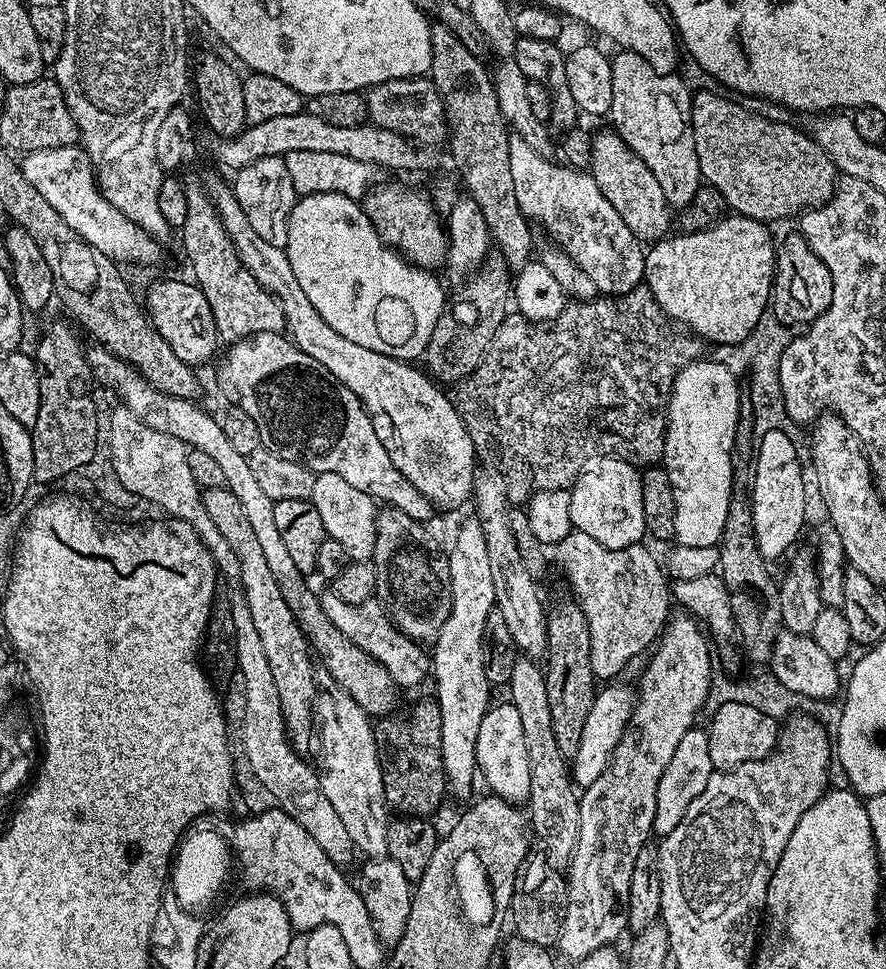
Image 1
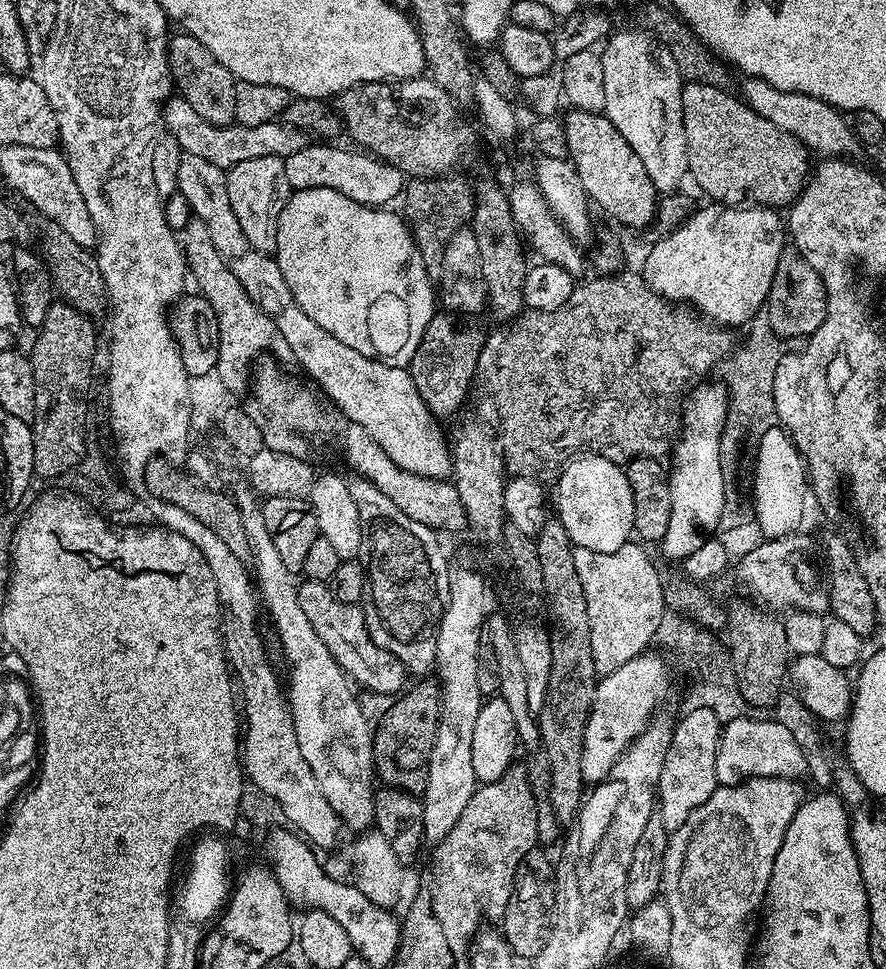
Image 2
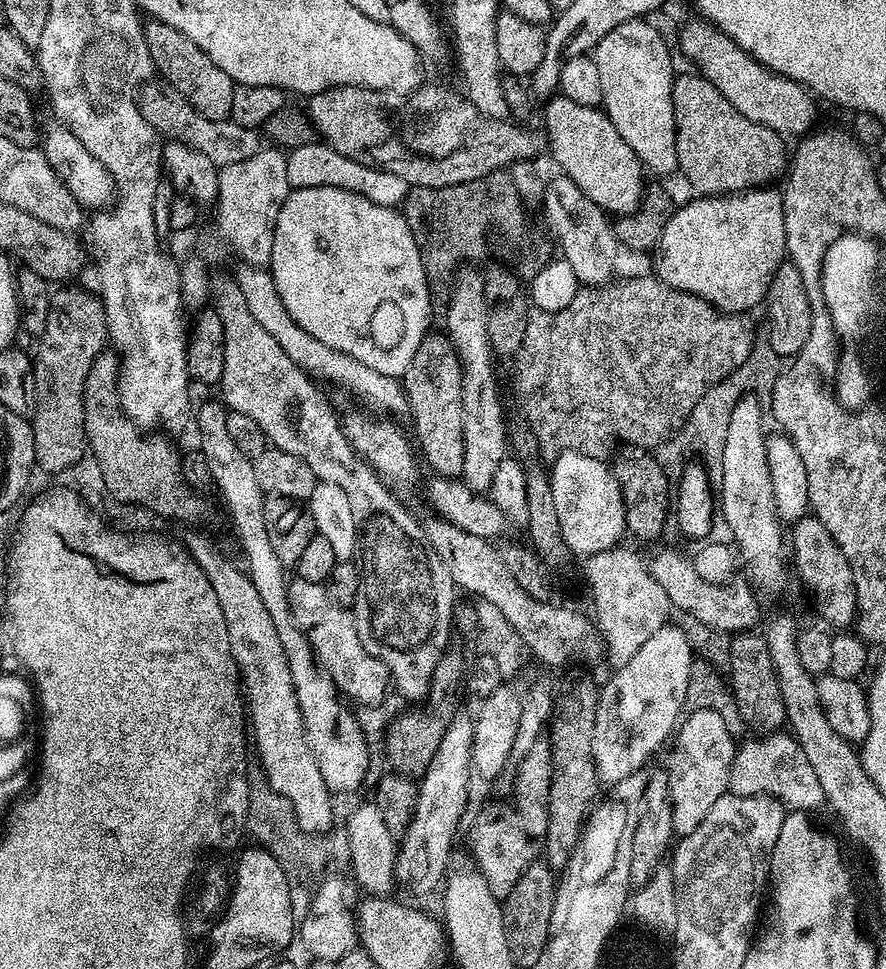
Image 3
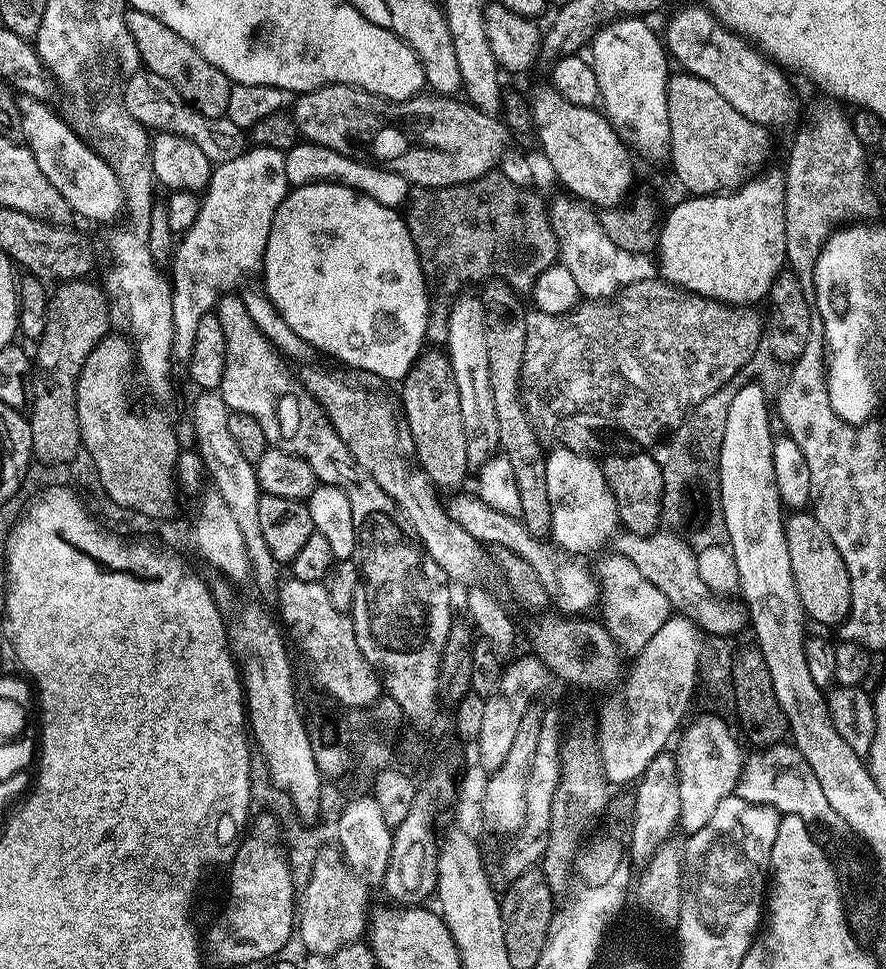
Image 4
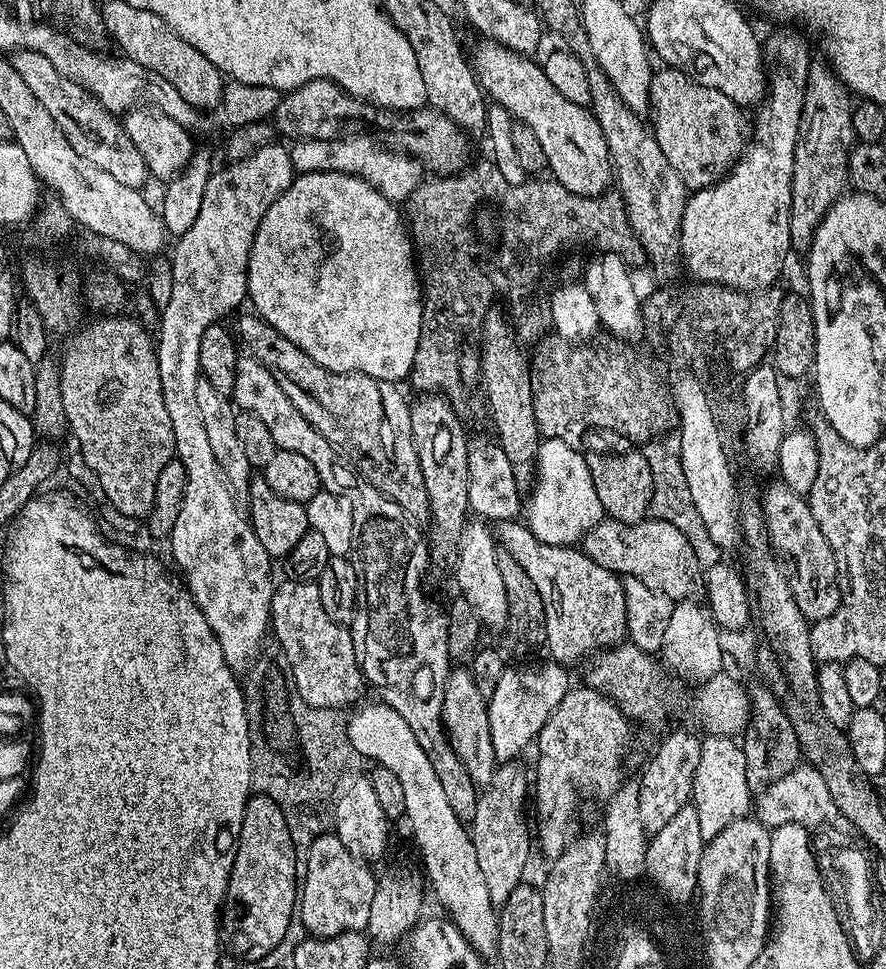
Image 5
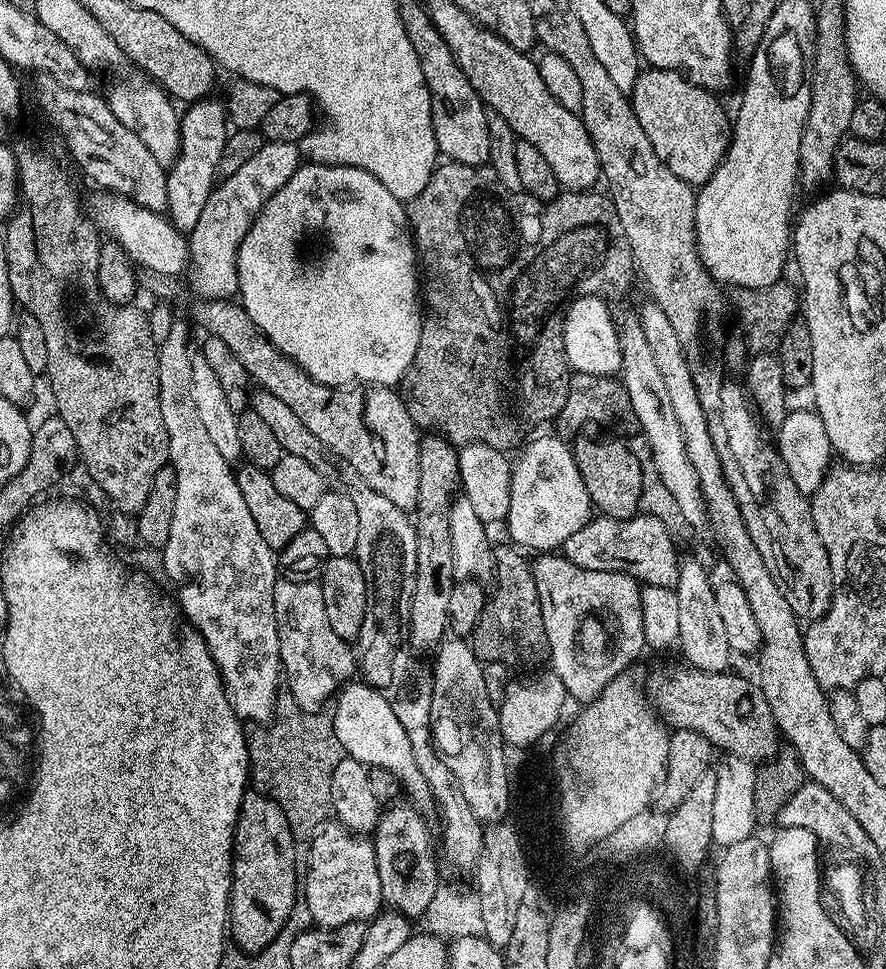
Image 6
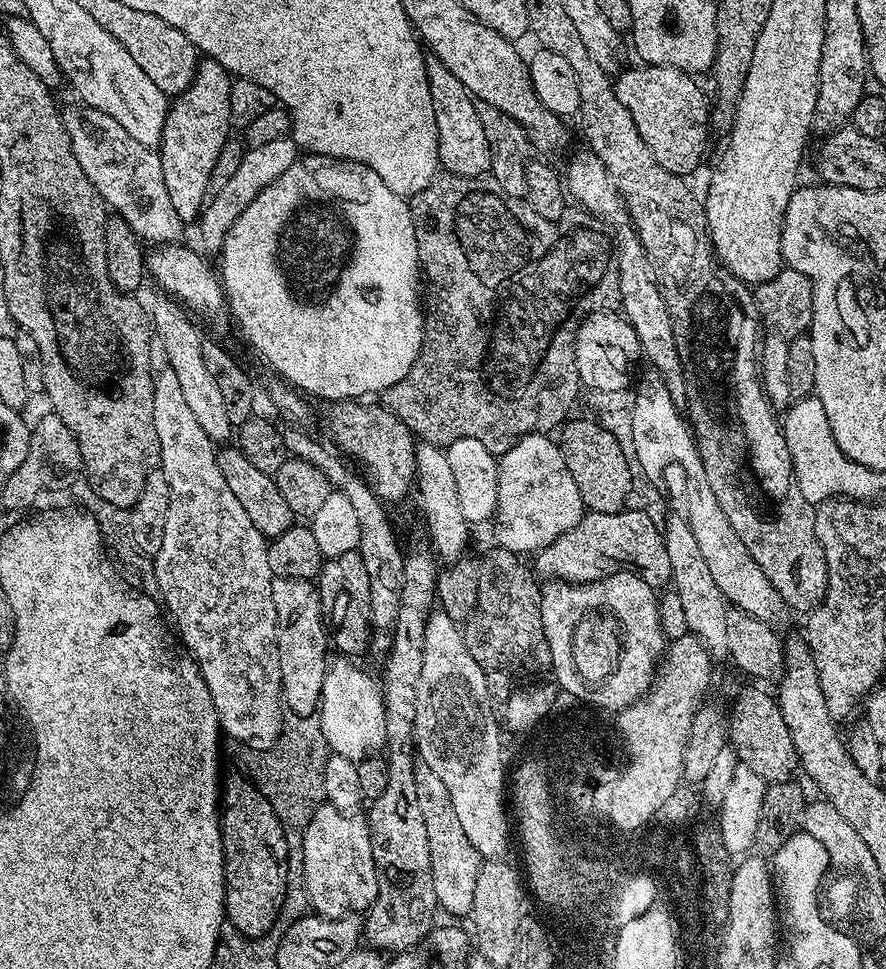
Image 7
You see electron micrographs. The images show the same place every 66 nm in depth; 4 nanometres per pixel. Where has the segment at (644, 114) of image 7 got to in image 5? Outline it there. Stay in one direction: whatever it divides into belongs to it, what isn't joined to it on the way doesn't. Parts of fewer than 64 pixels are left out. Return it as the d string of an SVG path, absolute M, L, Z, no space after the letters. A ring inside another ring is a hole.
M661 67L653 75L652 85L648 102L650 105L650 127L656 137L658 146L662 148L662 154L670 166L682 178L685 188L689 190L699 190L708 188L711 184L717 184L723 180L732 167L740 161L745 148L750 143L750 120L744 117L745 109L741 105L735 104L726 94L714 90L710 86L702 86L697 80L691 80L685 72L678 68Z

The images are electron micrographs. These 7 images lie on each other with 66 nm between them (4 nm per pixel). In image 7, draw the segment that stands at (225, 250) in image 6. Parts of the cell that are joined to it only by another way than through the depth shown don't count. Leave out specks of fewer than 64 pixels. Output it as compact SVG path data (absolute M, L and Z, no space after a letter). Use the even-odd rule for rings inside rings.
M290 138L278 142L266 142L266 146L248 148L245 151L242 162L238 162L238 170L234 170L234 175L230 177L230 182L226 182L226 186L222 186L218 194L210 197L200 214L198 221L200 240L212 254L219 253L230 226L238 222L238 214L242 214L242 210L246 210L246 206L250 206L250 202L254 202L254 198L258 198L258 194L266 190L266 186L273 184L278 174L286 174L286 170L290 170L290 166L297 158L297 146Z

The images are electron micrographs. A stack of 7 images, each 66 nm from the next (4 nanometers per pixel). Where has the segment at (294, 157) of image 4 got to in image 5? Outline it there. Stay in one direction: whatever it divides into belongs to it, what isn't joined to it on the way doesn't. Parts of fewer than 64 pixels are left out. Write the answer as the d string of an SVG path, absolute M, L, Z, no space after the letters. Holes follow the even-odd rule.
M360 136L357 140L301 140L291 145L292 167L302 172L341 172L361 176L374 190L393 202L407 201L422 182L422 169L411 156L399 151L379 148L372 140ZM388 151L388 152L387 152Z

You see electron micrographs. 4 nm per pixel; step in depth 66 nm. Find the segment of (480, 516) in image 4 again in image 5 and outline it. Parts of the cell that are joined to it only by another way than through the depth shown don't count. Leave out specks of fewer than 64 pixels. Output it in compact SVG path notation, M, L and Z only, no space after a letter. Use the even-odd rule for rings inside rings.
M519 519L499 521L498 528L498 544L503 551L510 554L510 558L514 558L514 562L518 562L518 566L522 566L522 570L526 570L526 574L530 574L530 582L534 582L534 586L538 590L538 594L542 594L542 606L544 607L544 640L548 644L548 652L553 661L557 664L571 666L576 664L580 659L591 657L593 654L599 653L601 650L611 650L621 643L628 635L628 619L626 618L626 594L624 593L623 579L617 573L606 570L606 566L598 566L598 562L594 562L587 554L576 546L565 546L563 544L547 544L538 538L534 538L534 534L528 529L525 523Z

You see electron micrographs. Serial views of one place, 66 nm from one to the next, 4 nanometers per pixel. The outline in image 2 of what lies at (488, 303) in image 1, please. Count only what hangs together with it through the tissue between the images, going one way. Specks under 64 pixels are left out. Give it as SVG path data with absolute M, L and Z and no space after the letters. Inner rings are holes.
M433 318L426 326L422 334L422 342L418 342L418 350L414 350L414 358L411 364L407 365L409 374L414 378L414 386L418 394L428 403L428 407L436 413L437 417L452 416L464 404L464 399L468 396L468 387L472 380L477 379L478 369L480 367L480 349L484 347L485 337L479 336L472 328L467 328L464 324L459 324L459 319L448 318L452 320L440 320Z

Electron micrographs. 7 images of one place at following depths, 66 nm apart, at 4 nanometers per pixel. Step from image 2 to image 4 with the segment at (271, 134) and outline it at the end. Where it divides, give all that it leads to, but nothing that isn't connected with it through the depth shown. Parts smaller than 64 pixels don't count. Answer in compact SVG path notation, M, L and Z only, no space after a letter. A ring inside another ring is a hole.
M141 70L128 77L122 84L122 99L124 109L145 129L178 134L194 142L194 146L198 146L198 150L202 150L213 165L230 162L230 158L238 158L238 154L246 150L245 129L234 126L227 116L206 118L206 114L198 114L198 110L187 104L182 94L178 94L178 90L166 82L166 78L158 78L158 74Z

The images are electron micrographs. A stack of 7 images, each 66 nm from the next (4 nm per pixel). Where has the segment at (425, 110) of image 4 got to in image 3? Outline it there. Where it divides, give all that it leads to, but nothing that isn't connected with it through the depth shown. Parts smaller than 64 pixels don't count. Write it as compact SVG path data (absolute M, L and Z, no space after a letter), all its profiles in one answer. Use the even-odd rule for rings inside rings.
M347 84L314 92L307 97L308 123L315 135L338 154L398 174L414 188L472 183L522 160L532 160L547 149L548 137L539 127L491 120L459 91L427 84L407 93L408 101L397 112L380 112L382 96L372 88Z

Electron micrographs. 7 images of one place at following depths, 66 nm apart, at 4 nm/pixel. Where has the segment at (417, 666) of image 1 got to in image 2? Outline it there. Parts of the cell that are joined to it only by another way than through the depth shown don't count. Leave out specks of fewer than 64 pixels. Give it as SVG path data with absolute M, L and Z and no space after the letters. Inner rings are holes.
M305 579L299 585L299 589L298 602L302 602L302 610L306 618L310 618L310 626L314 626L318 638L326 642L326 650L334 654L340 669L348 673L357 685L360 683L372 692L392 692L391 694L399 693L405 687L404 663L394 654L390 654L387 648L377 641L376 645L368 637L368 624L364 621L363 607L360 604L342 603L336 599L333 589L327 583L318 580Z

